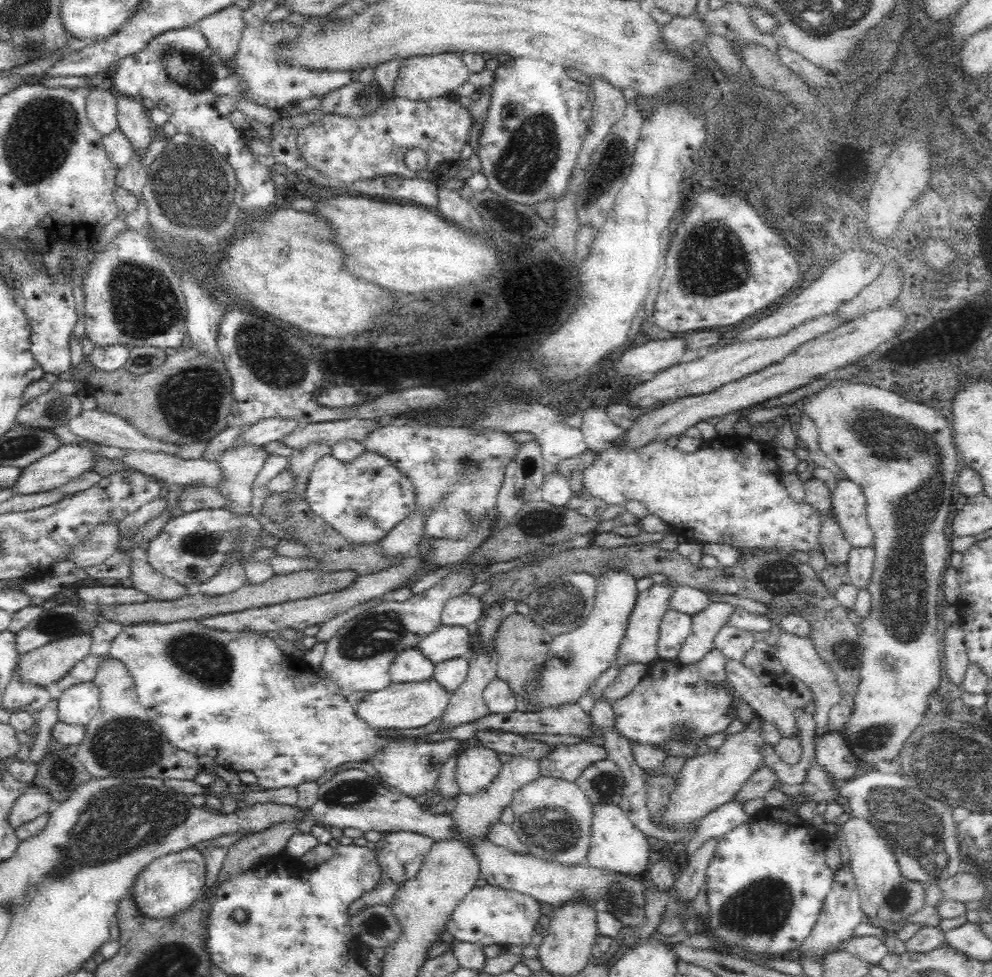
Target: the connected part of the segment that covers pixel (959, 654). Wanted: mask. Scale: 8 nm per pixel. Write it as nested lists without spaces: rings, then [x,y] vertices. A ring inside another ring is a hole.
[[[961,623],[943,624],[944,632],[944,670],[949,680],[961,686],[962,679],[969,667],[965,634]]]

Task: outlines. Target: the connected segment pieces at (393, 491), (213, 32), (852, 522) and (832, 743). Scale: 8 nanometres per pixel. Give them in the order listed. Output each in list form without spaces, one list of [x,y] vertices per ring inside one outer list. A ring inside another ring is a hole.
[[[368,451],[348,464],[329,454],[319,458],[308,477],[304,495],[314,513],[352,543],[373,543],[384,538],[395,524],[413,512],[415,505],[411,480],[395,470],[387,458]],[[358,512],[365,512],[367,517],[357,517]]]
[[[230,5],[205,16],[199,23],[199,29],[208,39],[211,50],[224,57],[226,62],[231,59],[237,51],[245,27],[243,10]]]
[[[848,478],[838,481],[831,504],[839,516],[837,523],[844,538],[854,548],[873,546],[874,531],[867,521],[867,504],[861,486]]]
[[[841,730],[835,733],[824,732],[815,746],[815,754],[817,764],[834,783],[841,785],[855,776],[859,763],[852,750],[848,749],[848,742]]]

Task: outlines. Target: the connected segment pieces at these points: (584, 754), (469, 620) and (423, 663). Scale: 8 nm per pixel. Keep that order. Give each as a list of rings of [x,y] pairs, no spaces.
[[[584,742],[573,746],[556,745],[557,748],[540,762],[540,777],[551,777],[576,783],[576,780],[596,762],[608,759],[608,751],[602,746]]]
[[[466,593],[448,600],[441,613],[441,624],[472,627],[481,618],[483,605],[476,596]]]
[[[417,647],[398,652],[390,667],[393,683],[424,682],[433,678],[433,672],[434,664],[427,660]]]

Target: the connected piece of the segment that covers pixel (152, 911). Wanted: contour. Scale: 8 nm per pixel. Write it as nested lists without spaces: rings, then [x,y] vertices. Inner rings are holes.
[[[184,849],[163,854],[151,860],[136,875],[128,898],[134,901],[140,914],[148,918],[170,918],[187,912],[201,898],[205,879],[205,860],[202,852]]]

